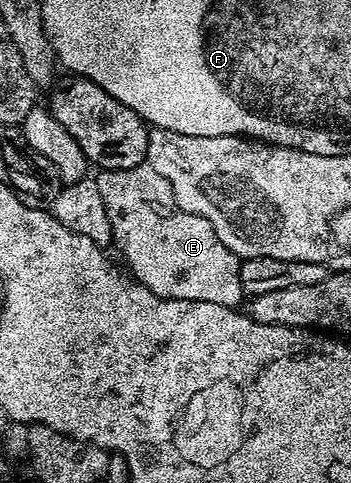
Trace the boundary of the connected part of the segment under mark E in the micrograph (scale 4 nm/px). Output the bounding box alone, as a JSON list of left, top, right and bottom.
[96,163,244,308]

